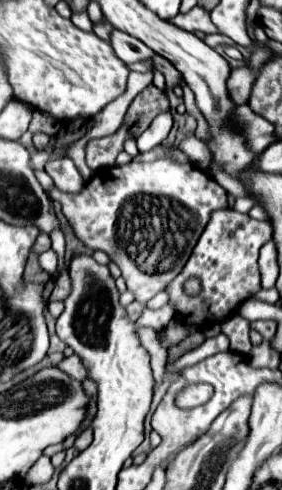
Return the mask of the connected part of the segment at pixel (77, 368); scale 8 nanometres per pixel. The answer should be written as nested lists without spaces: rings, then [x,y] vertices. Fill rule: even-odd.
[[[77,354],[65,358],[65,360],[59,364],[59,368],[65,370],[69,376],[73,376],[73,378],[77,378],[77,380],[85,380],[85,378],[87,378],[87,368],[85,368],[83,360],[81,360]]]

